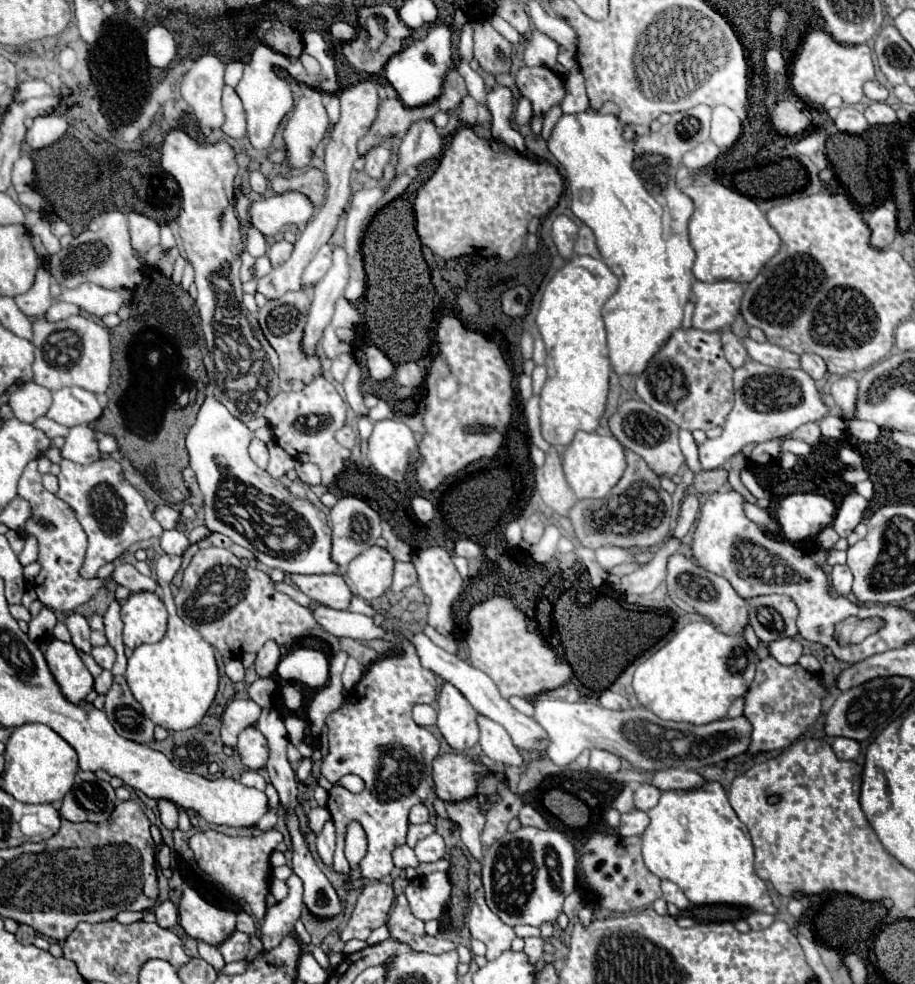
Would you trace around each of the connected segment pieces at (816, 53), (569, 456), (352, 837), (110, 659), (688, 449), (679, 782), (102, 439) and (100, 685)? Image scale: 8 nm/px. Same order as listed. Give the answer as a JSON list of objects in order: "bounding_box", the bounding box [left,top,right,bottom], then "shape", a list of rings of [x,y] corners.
[{"bounding_box":[790,30,876,105],"shape":[[[813,30],[803,40],[799,51],[796,53],[797,55],[792,61],[792,69],[790,69],[790,85],[792,85],[794,93],[798,97],[802,97],[804,101],[818,103],[818,105],[822,105],[834,93],[840,95],[846,103],[858,103],[864,97],[862,83],[876,77],[874,75],[874,63],[872,63],[870,47],[868,45],[840,45],[824,30]]]},{"bounding_box":[562,411,626,499],"shape":[[[606,411],[596,431],[576,433],[572,443],[562,453],[564,475],[578,499],[604,499],[610,493],[610,489],[618,483],[618,479],[622,477],[626,469],[624,447],[614,439],[605,416]]]},{"bounding_box":[344,821,368,883],"shape":[[[350,821],[348,829],[346,829],[346,845],[344,845],[344,853],[350,863],[348,883],[362,877],[360,875],[360,861],[364,859],[366,849],[368,849],[368,841],[366,841],[366,833],[364,833],[362,825],[358,821]]]},{"bounding_box":[90,645,116,669],"shape":[[[102,645],[102,647],[92,647],[90,655],[94,657],[94,661],[102,667],[102,669],[112,669],[114,665],[114,659],[116,659],[116,653],[110,645]]]},{"bounding_box":[680,431,702,473],"shape":[[[680,431],[680,449],[686,457],[688,469],[692,473],[700,473],[702,465],[700,465],[700,459],[698,459],[698,445],[696,445],[696,441],[692,439],[692,435],[688,431]]]},{"bounding_box":[650,769,704,791],"shape":[[[664,769],[664,771],[656,771],[650,779],[650,785],[654,785],[660,791],[668,791],[668,789],[694,789],[700,787],[704,783],[704,779],[692,771],[692,769]]]},{"bounding_box":[98,433,118,453],"shape":[[[98,433],[98,447],[102,453],[114,453],[118,449],[118,443],[112,435],[106,435],[106,433]]]},{"bounding_box":[94,671,112,695],"shape":[[[102,671],[102,673],[96,677],[96,681],[94,681],[94,691],[96,691],[98,695],[106,695],[108,689],[110,689],[110,685],[112,685],[112,673],[110,673],[110,671]]]}]

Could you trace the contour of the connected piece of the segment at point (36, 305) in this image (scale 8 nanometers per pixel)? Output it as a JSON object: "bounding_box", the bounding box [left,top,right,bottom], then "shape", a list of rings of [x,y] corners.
{"bounding_box":[16,267,52,319],"shape":[[[40,267],[36,273],[36,281],[32,285],[32,289],[24,295],[16,297],[16,305],[18,309],[32,319],[44,317],[44,313],[48,311],[48,307],[52,305],[52,297],[50,297],[50,273],[46,267]]]}

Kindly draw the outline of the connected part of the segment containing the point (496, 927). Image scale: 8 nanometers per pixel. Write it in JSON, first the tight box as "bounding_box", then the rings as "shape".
{"bounding_box":[468,891,516,961],"shape":[[[482,891],[474,893],[474,903],[470,909],[468,927],[470,927],[472,937],[486,945],[486,949],[488,949],[486,959],[488,961],[496,959],[500,953],[510,949],[510,943],[516,937],[514,929],[510,925],[502,923],[500,917],[496,917],[496,913],[492,913],[488,909]]]}

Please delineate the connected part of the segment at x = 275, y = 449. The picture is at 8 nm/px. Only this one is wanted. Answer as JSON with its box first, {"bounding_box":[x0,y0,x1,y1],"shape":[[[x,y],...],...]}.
{"bounding_box":[266,441,294,479],"shape":[[[274,441],[268,443],[268,449],[270,449],[270,463],[268,463],[266,471],[268,471],[272,477],[280,479],[280,477],[284,477],[290,469],[294,469],[294,459],[292,459],[284,449],[280,449]]]}

